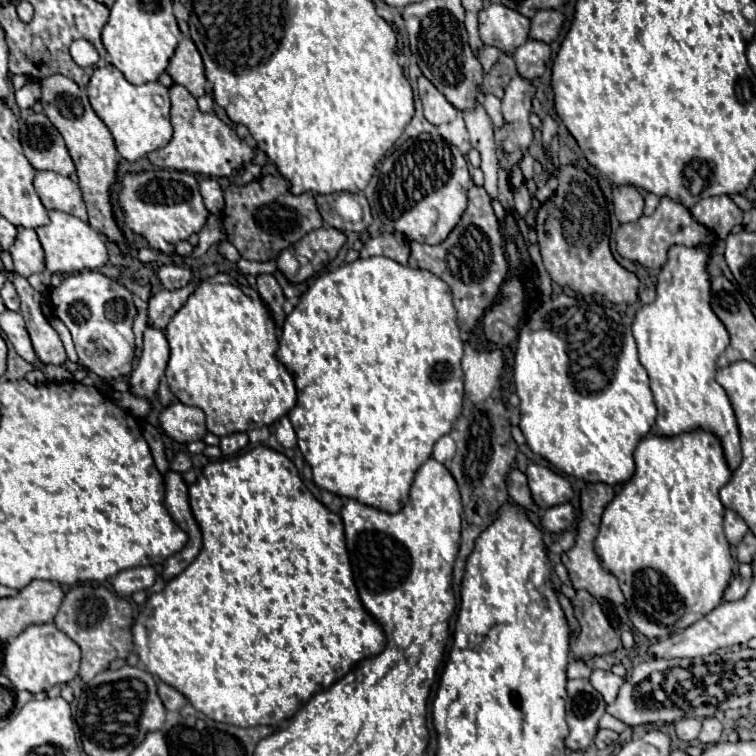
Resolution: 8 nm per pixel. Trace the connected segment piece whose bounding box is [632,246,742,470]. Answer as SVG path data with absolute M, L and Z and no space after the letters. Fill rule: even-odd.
M674 246L668 252L668 262L660 270L658 284L656 284L656 300L648 306L642 306L634 314L632 322L632 332L638 344L640 360L650 376L650 388L658 406L658 418L656 418L656 432L660 436L678 436L684 432L712 432L714 436L720 438L724 458L728 462L728 468L734 470L742 462L742 452L740 452L740 434L738 434L738 424L734 418L734 410L730 406L730 400L724 392L724 388L714 380L716 374L716 360L718 356L726 350L730 338L724 328L724 324L714 316L710 308L710 280L706 274L706 264L708 264L708 246L696 246L696 248L686 248L686 246Z

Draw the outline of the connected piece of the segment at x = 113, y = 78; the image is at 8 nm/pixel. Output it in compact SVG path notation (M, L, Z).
M106 64L96 68L90 82L88 82L88 98L98 114L98 118L108 126L116 150L124 160L140 160L152 150L164 148L172 138L172 124L170 124L170 98L168 88L158 82L146 82L140 86L130 84L118 68Z

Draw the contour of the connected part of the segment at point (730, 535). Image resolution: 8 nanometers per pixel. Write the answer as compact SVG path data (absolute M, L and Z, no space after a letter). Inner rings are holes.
M726 510L726 514L724 514L724 534L726 534L728 542L732 546L738 546L746 532L748 532L746 522L734 510Z

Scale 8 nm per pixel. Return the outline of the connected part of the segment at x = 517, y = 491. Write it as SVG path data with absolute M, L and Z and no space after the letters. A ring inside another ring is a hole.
M514 468L508 478L506 478L506 486L508 486L508 494L510 498L520 504L522 508L526 510L532 510L532 512L538 512L538 508L534 506L532 498L530 498L530 490L528 490L528 484L526 484L526 474L520 472L518 468Z

